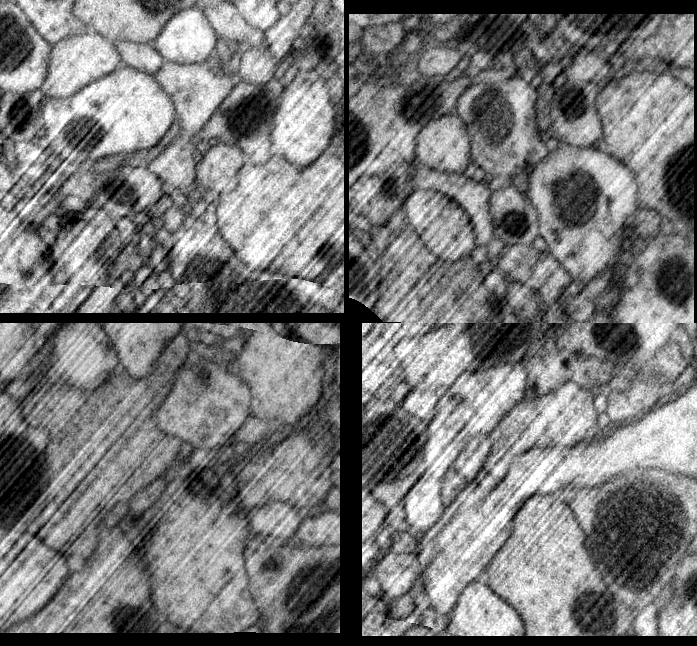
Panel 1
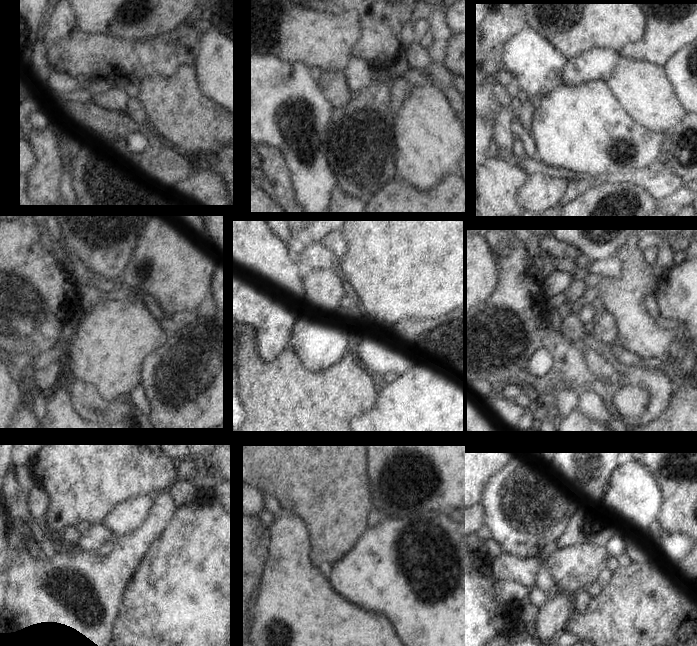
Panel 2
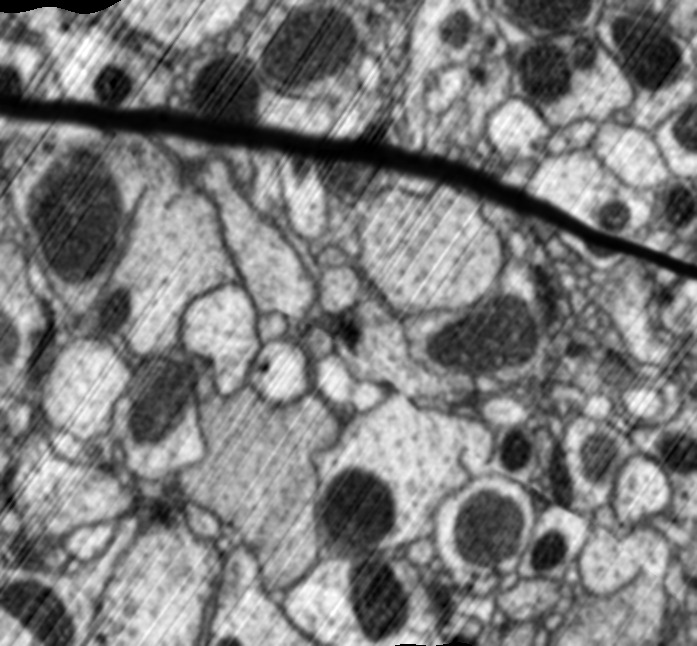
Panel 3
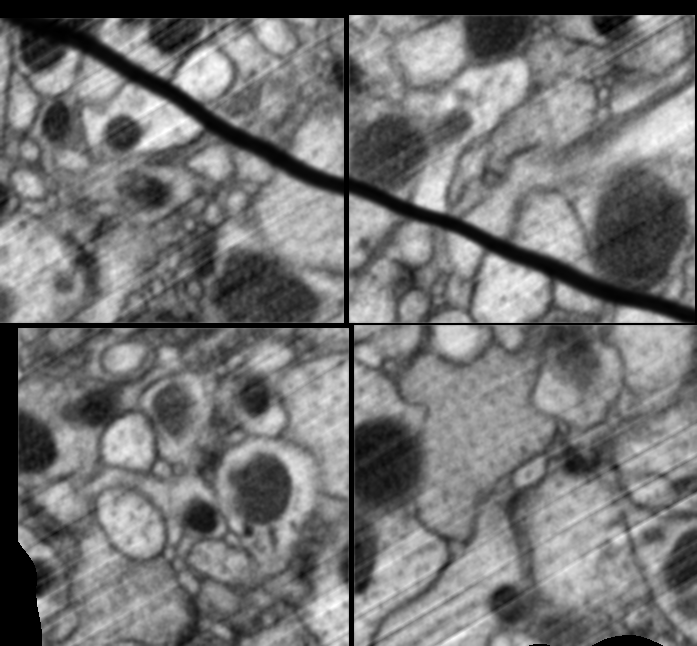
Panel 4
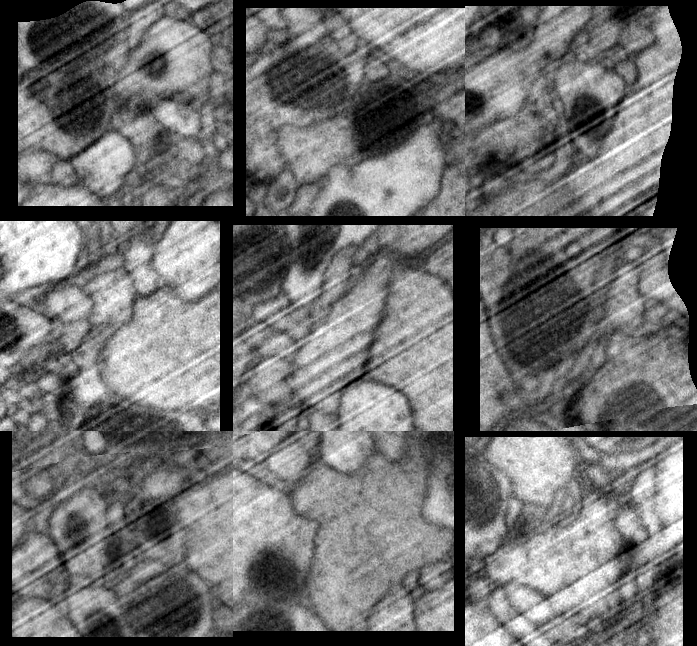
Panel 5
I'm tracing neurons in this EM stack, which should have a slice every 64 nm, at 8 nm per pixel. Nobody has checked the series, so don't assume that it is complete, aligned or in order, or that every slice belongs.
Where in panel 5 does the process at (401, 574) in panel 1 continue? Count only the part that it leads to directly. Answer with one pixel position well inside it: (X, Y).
(268, 382)

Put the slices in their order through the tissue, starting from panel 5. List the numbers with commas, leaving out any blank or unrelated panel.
5, 2, 3, 4, 1

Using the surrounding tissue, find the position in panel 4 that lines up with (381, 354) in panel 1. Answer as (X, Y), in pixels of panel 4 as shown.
(385, 52)

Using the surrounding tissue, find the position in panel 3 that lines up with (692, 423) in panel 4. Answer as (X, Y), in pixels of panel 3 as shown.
(39, 474)

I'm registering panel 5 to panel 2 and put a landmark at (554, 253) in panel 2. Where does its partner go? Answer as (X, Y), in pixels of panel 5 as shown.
(52, 354)

